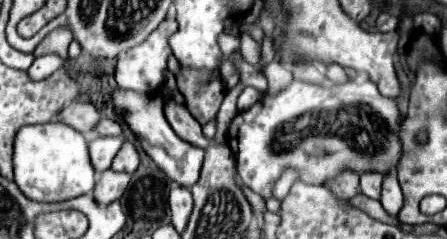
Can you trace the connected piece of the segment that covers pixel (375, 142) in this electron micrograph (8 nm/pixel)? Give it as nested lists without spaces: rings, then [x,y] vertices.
[[[350,79],[348,83],[344,85],[336,85],[334,89],[330,87],[320,87],[320,85],[312,85],[312,83],[304,83],[304,81],[292,81],[292,85],[288,89],[284,89],[280,95],[276,97],[268,97],[264,95],[264,99],[260,103],[256,103],[254,107],[250,107],[248,111],[242,111],[234,117],[230,129],[228,129],[228,145],[234,153],[234,159],[238,163],[238,175],[242,179],[244,185],[248,185],[254,193],[262,195],[262,197],[272,197],[272,185],[274,181],[280,177],[280,173],[286,169],[286,167],[294,167],[300,171],[300,179],[306,181],[306,183],[312,183],[312,185],[322,185],[324,181],[336,177],[342,169],[352,169],[352,171],[358,171],[358,173],[364,173],[364,171],[380,171],[380,173],[388,173],[392,169],[396,169],[396,163],[398,163],[398,157],[402,153],[402,147],[400,147],[400,139],[398,139],[398,127],[400,127],[400,113],[398,113],[398,107],[396,107],[396,101],[394,99],[386,99],[380,95],[378,87],[368,81],[368,79]]]

